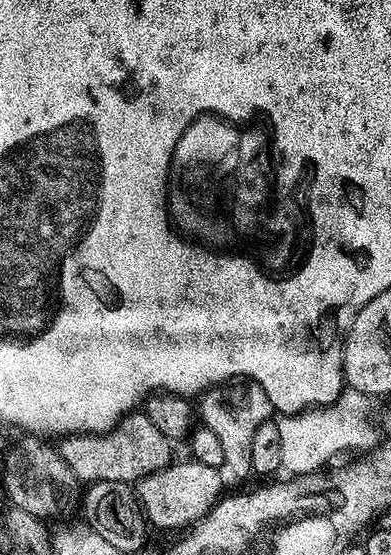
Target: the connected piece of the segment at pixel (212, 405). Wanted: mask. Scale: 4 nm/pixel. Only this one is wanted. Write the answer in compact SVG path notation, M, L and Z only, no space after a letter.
M237 379L232 383L215 385L200 394L199 421L219 439L223 446L223 463L221 478L226 487L237 485L251 477L251 443L255 439L255 431L264 421L274 416L275 410L271 399L267 399L267 391L253 379Z

